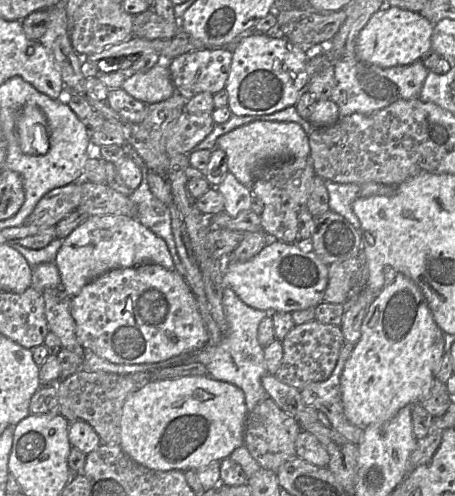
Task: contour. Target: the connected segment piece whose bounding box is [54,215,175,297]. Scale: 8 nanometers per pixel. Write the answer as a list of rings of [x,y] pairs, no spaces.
[[[124,215],[91,216],[65,239],[56,255],[55,264],[61,278],[61,288],[70,297],[94,278],[117,268],[153,263],[174,270],[166,242],[145,227],[138,219]]]

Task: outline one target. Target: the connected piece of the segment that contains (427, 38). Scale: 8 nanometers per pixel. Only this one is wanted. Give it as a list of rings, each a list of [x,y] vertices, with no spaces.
[[[384,6],[372,15],[360,31],[355,53],[359,60],[382,68],[412,64],[431,49],[433,30],[434,25],[420,13]]]

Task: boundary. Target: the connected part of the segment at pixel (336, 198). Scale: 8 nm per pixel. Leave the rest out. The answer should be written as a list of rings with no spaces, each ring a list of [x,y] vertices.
[[[326,181],[329,195],[329,210],[341,215],[349,221],[356,230],[361,231],[361,224],[354,214],[353,202],[360,197],[360,185],[354,183],[338,184]]]

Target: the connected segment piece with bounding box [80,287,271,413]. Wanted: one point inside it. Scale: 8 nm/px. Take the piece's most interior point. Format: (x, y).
(238, 359)

